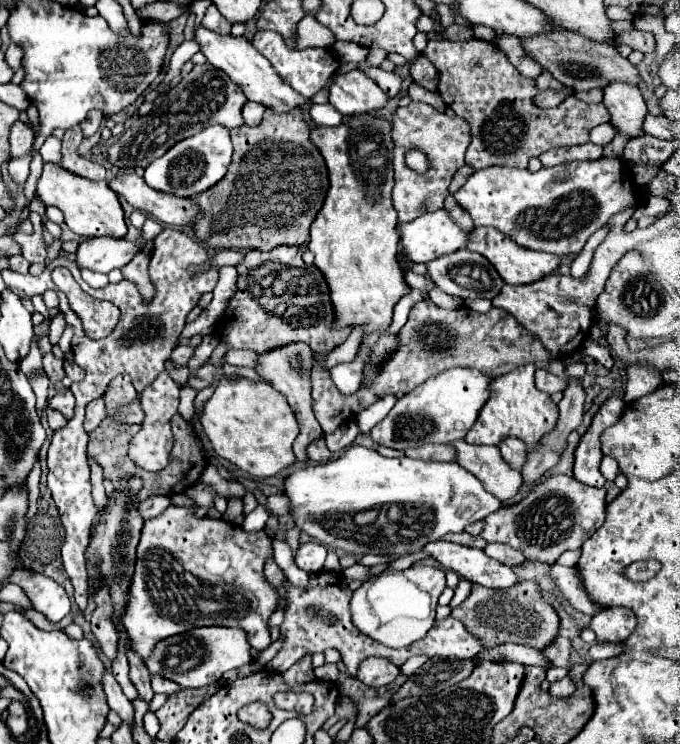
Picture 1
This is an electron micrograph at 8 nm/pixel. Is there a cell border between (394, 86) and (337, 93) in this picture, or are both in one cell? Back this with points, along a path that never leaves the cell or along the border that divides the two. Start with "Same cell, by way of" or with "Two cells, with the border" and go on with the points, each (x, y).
Two cells, with the border (358, 68), (366, 72), (388, 97)

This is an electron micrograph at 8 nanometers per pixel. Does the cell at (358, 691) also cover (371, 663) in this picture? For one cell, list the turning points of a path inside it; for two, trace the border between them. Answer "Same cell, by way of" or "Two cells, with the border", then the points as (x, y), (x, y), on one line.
Two cells, with the border (357, 677), (362, 682), (364, 682), (364, 684), (367, 684), (368, 686), (374, 688), (379, 688), (391, 684), (401, 674)

